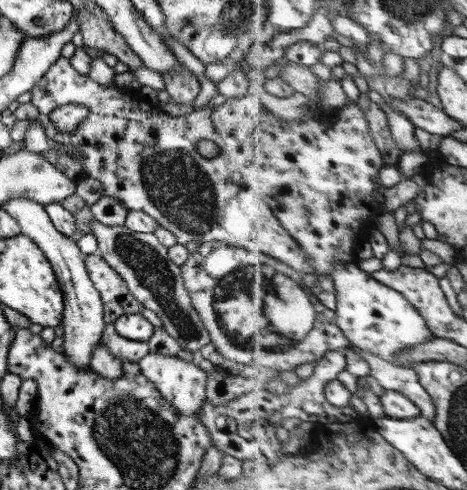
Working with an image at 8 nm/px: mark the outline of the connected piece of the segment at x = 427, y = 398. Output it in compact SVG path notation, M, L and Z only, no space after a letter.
M352 342L351 348L363 355L371 366L371 374L379 384L386 390L396 390L405 393L412 401L415 401L423 410L423 415L434 420L438 416L438 409L434 403L433 395L420 382L417 371L414 368L399 366L393 362L386 361L370 351L364 351Z

